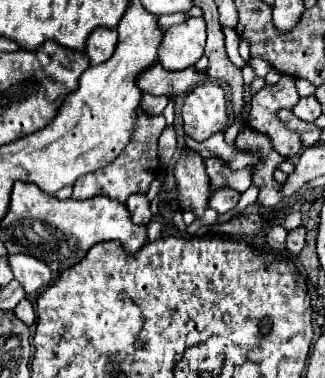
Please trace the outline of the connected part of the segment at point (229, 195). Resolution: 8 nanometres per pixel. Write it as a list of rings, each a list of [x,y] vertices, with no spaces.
[[[221,185],[219,189],[215,189],[215,191],[211,193],[209,207],[215,209],[215,211],[219,211],[219,213],[227,213],[227,211],[231,211],[231,209],[237,205],[239,197],[241,197],[239,191],[231,189],[229,185]]]

